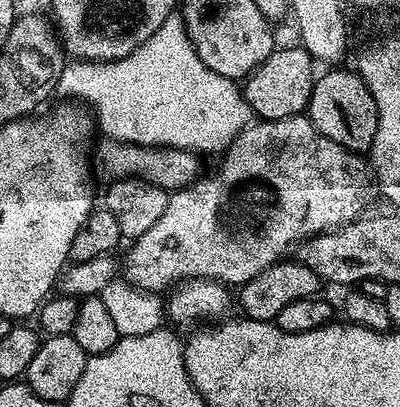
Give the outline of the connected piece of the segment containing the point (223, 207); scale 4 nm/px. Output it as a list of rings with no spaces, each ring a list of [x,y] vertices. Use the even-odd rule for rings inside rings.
[[[296,114],[295,116],[287,116],[283,120],[264,120],[254,121],[245,127],[241,134],[238,135],[233,142],[230,143],[228,149],[224,151],[225,159],[221,162],[221,171],[214,178],[202,177],[200,180],[192,182],[190,186],[184,186],[182,190],[174,190],[169,194],[169,203],[163,212],[163,216],[159,216],[159,221],[152,226],[148,232],[143,232],[143,236],[139,236],[132,243],[133,246],[125,254],[125,262],[123,258],[123,278],[135,288],[147,290],[150,292],[168,291],[170,288],[176,287],[178,284],[186,280],[216,280],[222,284],[240,284],[251,280],[251,276],[259,276],[259,272],[263,272],[263,268],[274,266],[278,260],[284,259],[285,254],[294,249],[298,244],[307,238],[312,238],[315,234],[323,234],[327,230],[335,230],[339,226],[347,226],[351,222],[356,222],[358,218],[366,213],[365,205],[369,202],[369,182],[371,186],[371,174],[367,169],[365,162],[360,153],[344,150],[339,144],[334,142],[328,143],[313,128],[313,123],[309,121],[305,114]],[[329,150],[329,166],[325,162],[308,162],[305,158],[300,158],[297,154],[325,154]],[[248,182],[266,182],[269,186],[245,186]]]

